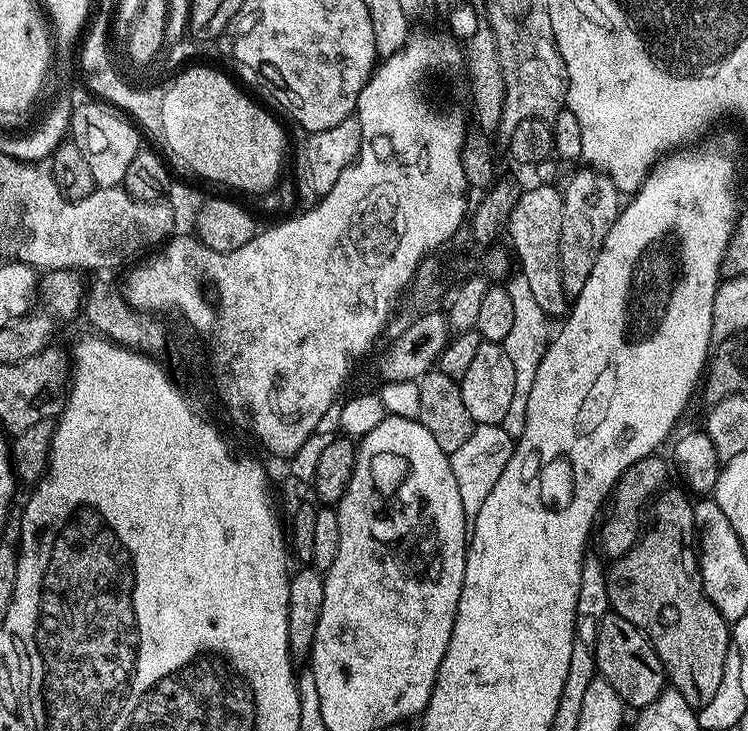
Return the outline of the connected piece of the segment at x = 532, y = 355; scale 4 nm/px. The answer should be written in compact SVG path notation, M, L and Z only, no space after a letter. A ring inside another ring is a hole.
M519 272L513 273L507 279L505 288L510 296L510 302L513 303L514 321L508 335L501 344L501 348L514 367L514 389L509 409L506 410L506 416L503 418L501 426L508 436L517 440L520 439L526 428L527 399L530 398L531 384L534 382L542 355L548 348L550 331L548 332L546 324L548 323L548 317L538 305L538 302L535 301L525 275Z

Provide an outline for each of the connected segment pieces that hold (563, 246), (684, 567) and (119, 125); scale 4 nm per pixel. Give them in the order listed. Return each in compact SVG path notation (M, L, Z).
M581 167L581 172L576 172L568 180L568 185L563 185L562 195L562 235L558 241L558 263L562 266L562 288L569 298L582 294L582 286L586 286L586 278L590 278L590 270L594 270L594 262L598 262L598 254L602 250L602 242L606 242L606 234L610 234L610 226L620 217L622 207L622 194L614 186L614 182L604 172L595 168Z
M671 488L655 497L651 505L652 517L649 520L647 517L642 531L636 537L635 546L625 556L611 561L607 569L608 606L611 611L626 618L626 622L642 630L642 634L652 643L658 658L664 663L667 683L676 688L682 698L686 698L692 709L699 710L708 707L710 698L714 698L714 693L722 682L722 670L730 647L730 624L722 618L722 614L718 614L718 610L704 593L700 561L694 547L698 525L693 501L688 501L678 489Z
M77 103L73 107L70 136L82 150L90 166L90 174L94 174L94 182L97 186L114 188L123 185L126 170L130 170L130 162L134 159L134 154L138 154L138 150L142 147L141 133L131 119L125 118L107 103L94 103L96 104Z

